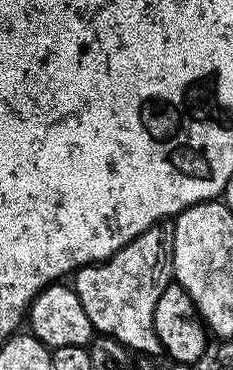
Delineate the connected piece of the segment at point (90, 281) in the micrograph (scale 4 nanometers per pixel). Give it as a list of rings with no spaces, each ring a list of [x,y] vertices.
[[[164,220],[141,232],[141,236],[125,244],[123,250],[118,250],[107,261],[95,262],[77,271],[73,287],[96,335],[115,338],[132,352],[163,354],[157,328],[153,328],[153,312],[157,312],[161,292],[173,282],[174,239],[174,225]]]

